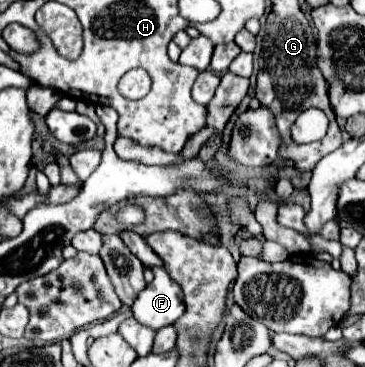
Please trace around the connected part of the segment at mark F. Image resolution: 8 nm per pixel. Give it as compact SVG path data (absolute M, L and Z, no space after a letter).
M164 268L150 270L154 272L154 280L134 300L132 316L144 326L160 330L174 324L184 314L182 290Z

